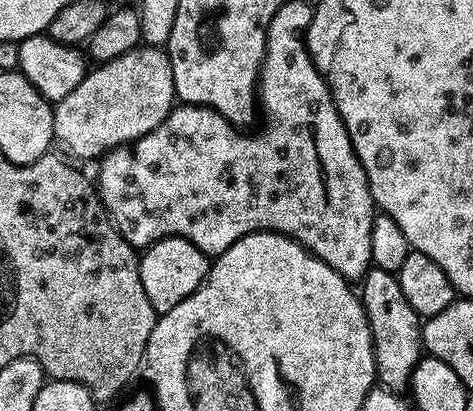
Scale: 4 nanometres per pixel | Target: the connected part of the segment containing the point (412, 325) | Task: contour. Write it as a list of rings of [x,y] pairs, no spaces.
[[[369,267],[359,284],[358,294],[370,321],[377,380],[392,391],[407,392],[412,371],[418,365],[424,351],[422,316],[410,306],[410,301],[406,301],[399,278],[386,269]]]

